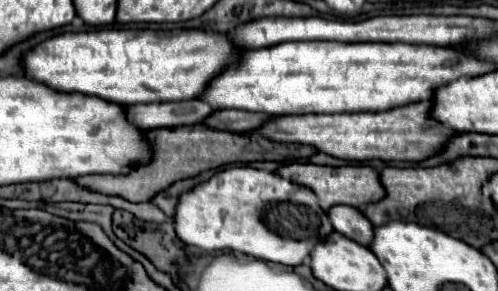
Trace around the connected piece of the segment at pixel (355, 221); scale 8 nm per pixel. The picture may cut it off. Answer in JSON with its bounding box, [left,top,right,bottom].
[328,206,372,246]

